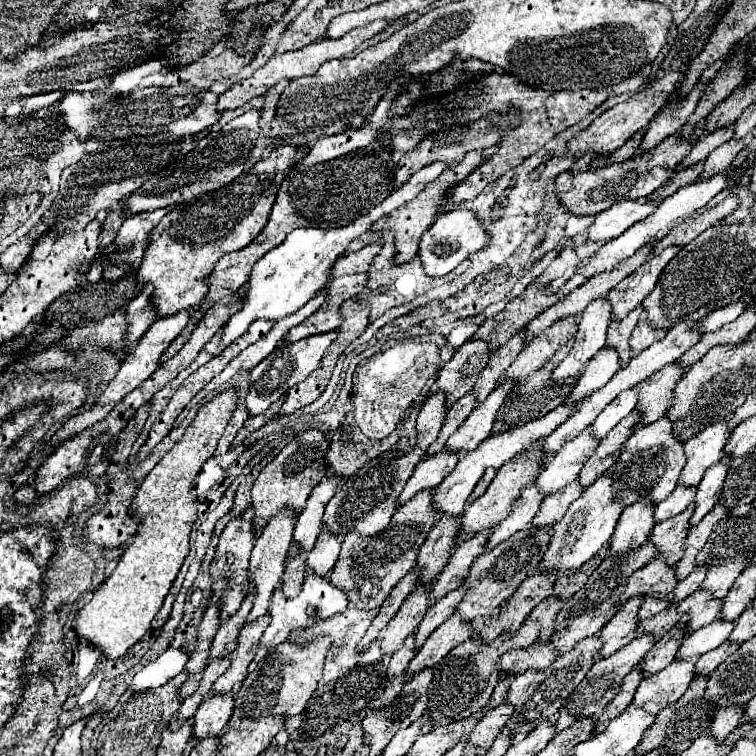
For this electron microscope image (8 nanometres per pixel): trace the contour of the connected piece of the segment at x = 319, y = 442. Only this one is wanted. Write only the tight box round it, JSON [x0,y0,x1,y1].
[250,429,328,531]

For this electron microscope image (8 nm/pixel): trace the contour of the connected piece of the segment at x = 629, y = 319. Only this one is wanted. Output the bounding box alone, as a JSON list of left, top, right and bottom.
[606,307,642,367]

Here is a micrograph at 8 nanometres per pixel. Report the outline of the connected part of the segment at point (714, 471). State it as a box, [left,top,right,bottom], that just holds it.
[688,459,730,527]

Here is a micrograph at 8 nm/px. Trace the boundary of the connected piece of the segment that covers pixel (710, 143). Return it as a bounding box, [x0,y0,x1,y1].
[676,125,734,171]

